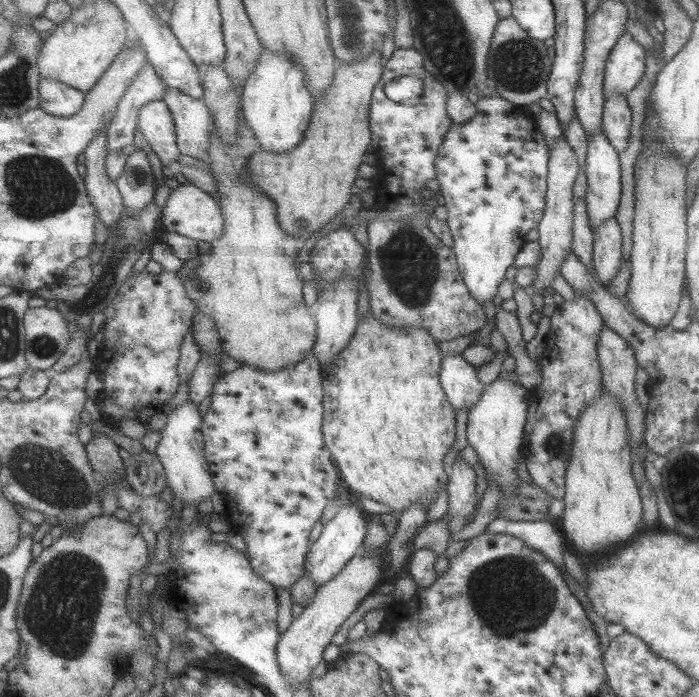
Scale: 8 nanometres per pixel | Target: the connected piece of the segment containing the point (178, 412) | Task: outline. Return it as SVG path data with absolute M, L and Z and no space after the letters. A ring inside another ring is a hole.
M189 397L168 417L168 423L162 430L162 439L157 446L157 453L165 464L169 476L170 490L183 500L185 506L210 500L219 492L206 452L204 423L205 417L202 416L200 408Z

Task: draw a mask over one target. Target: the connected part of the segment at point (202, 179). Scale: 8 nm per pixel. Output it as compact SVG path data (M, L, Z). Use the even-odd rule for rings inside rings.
M183 155L181 162L178 162L183 169L184 175L200 188L206 189L206 192L213 194L219 200L223 198L221 183L218 182L212 163L206 160L200 160L193 156Z

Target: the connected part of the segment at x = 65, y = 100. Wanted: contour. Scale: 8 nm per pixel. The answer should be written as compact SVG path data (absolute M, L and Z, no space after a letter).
M41 80L41 108L54 116L76 116L86 106L87 94L59 80Z

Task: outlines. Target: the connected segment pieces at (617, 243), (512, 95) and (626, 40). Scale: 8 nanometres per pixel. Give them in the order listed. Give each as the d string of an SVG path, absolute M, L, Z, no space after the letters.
M616 217L609 218L594 230L593 236L593 276L606 287L616 276L623 262L622 233Z
M512 16L501 19L489 48L489 78L494 80L498 95L512 104L529 105L547 97L547 80L553 66L548 47L526 35Z
M630 33L622 34L606 60L603 72L605 99L612 95L628 95L642 80L645 65L645 49Z

